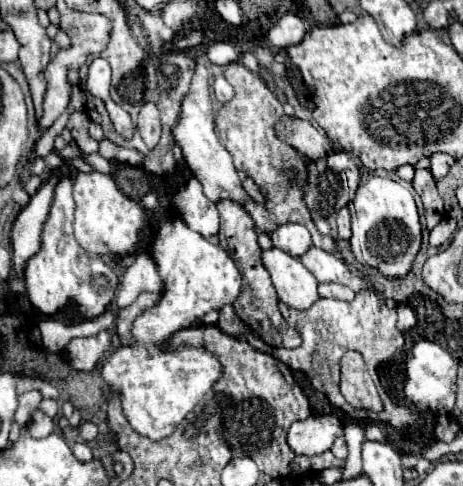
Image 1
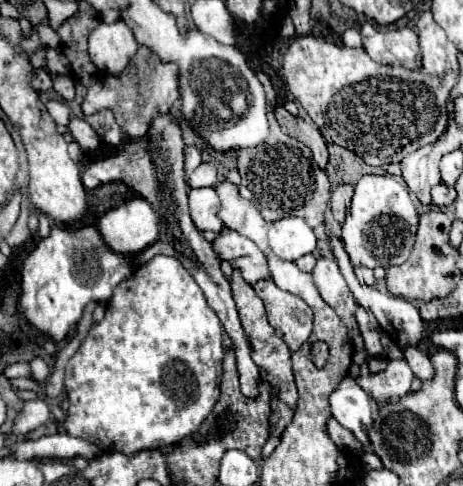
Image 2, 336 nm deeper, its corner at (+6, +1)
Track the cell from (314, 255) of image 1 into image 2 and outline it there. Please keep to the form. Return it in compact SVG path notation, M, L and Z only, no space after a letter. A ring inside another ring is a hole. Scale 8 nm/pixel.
M319 257L311 275L313 275L313 283L319 289L323 301L329 303L337 311L343 325L349 329L349 335L355 337L359 333L359 327L355 321L357 303L345 283L335 259Z

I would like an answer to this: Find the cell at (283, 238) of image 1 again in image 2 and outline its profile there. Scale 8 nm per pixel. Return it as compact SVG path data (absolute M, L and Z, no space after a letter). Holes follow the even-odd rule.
M299 217L279 219L269 229L269 245L273 253L281 259L295 261L301 255L315 251L315 233L313 229Z

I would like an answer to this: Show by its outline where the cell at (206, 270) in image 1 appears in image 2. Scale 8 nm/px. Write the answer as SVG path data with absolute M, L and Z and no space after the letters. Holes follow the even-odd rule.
M157 255L145 265L141 265L131 279L125 279L117 285L117 291L107 301L107 311L101 323L91 325L87 339L81 343L77 353L69 359L65 367L65 389L69 397L69 427L65 421L65 431L73 437L89 439L91 443L99 445L103 451L123 451L127 455L133 455L141 449L159 449L169 447L183 439L185 435L191 435L199 429L199 425L205 421L209 411L219 399L219 383L221 383L221 361L223 361L223 333L221 333L221 321L217 319L215 311L207 305L205 295L201 287L195 283L195 279L189 275L189 271L183 267L179 259L173 259L171 255Z

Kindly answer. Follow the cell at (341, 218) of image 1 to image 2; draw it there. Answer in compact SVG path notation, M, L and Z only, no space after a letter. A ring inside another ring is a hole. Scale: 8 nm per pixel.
M339 185L335 187L333 195L331 195L331 211L337 223L345 221L345 213L351 205L351 197L353 197L353 185Z

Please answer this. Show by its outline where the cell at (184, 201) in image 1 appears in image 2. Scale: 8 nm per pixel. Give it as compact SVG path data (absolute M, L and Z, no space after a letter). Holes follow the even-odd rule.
M213 187L191 189L189 209L191 209L191 219L199 231L221 231L223 229L223 223L217 217L219 197Z

